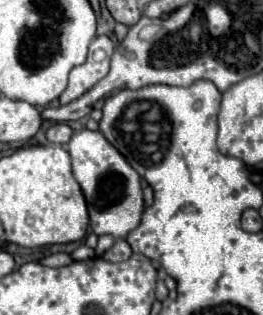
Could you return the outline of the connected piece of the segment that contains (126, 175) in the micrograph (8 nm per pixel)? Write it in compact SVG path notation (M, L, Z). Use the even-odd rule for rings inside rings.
M87 128L75 132L69 140L69 154L73 162L73 176L87 200L91 230L97 236L111 234L115 238L125 238L133 228L137 228L143 214L143 190L139 174L105 140L101 132L91 132Z

